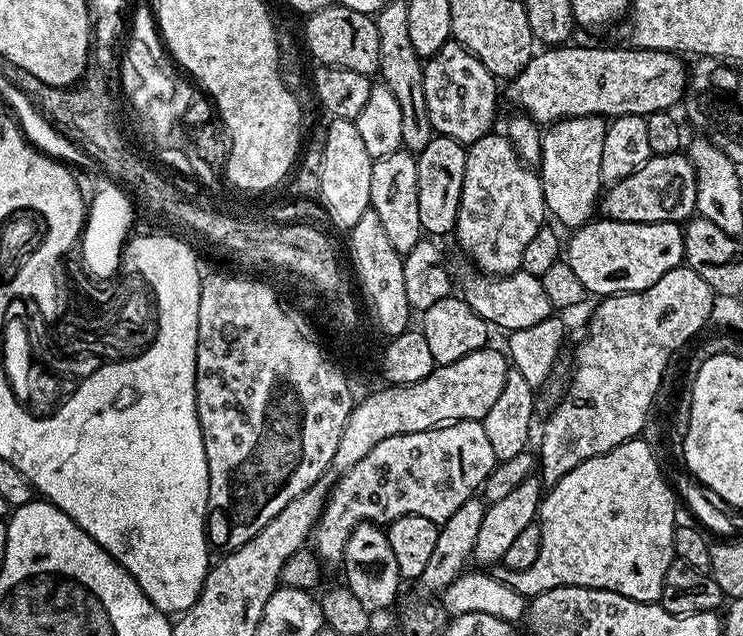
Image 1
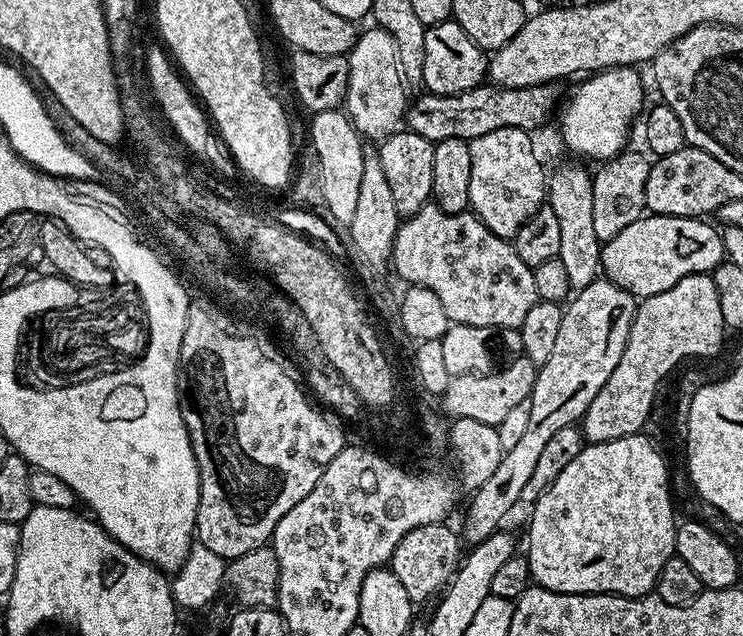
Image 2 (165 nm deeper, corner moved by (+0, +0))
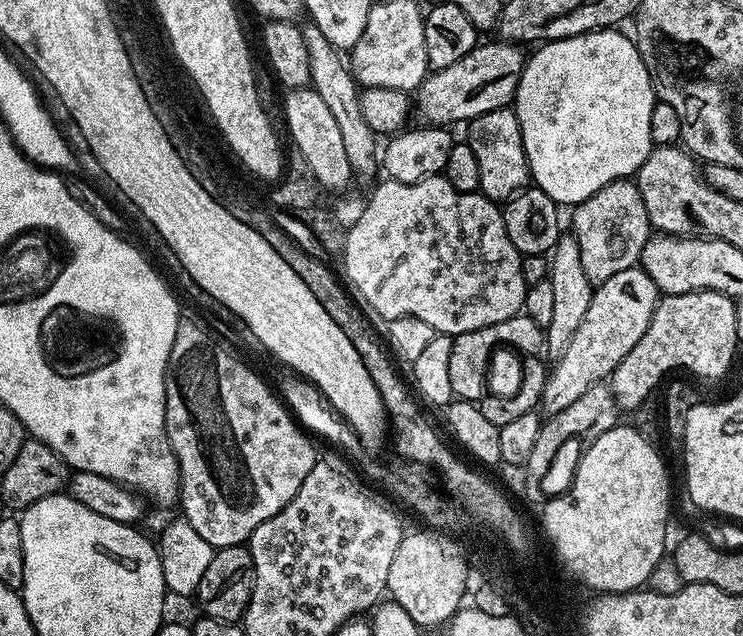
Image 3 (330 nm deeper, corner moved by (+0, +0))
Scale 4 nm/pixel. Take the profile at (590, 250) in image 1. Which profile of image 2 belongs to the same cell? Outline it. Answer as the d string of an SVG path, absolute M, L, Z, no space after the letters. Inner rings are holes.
M645 214L640 219L630 222L630 226L626 226L626 230L622 230L619 234L614 234L614 238L603 241L600 250L600 267L603 275L607 279L612 280L618 287L624 288L632 293L637 298L653 296L654 294L662 294L662 290L670 290L670 286L674 286L674 282L678 282L687 276L695 276L697 274L710 274L720 264L725 263L726 257L724 254L724 238L719 227L711 228L708 225L709 221L704 218L693 218L690 216L657 216L655 214Z

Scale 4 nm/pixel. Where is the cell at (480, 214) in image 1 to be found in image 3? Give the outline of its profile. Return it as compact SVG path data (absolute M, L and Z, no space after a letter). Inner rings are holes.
M511 107L490 110L475 118L467 125L466 143L478 158L479 191L489 200L507 202L530 184L528 159L522 142L522 130Z

